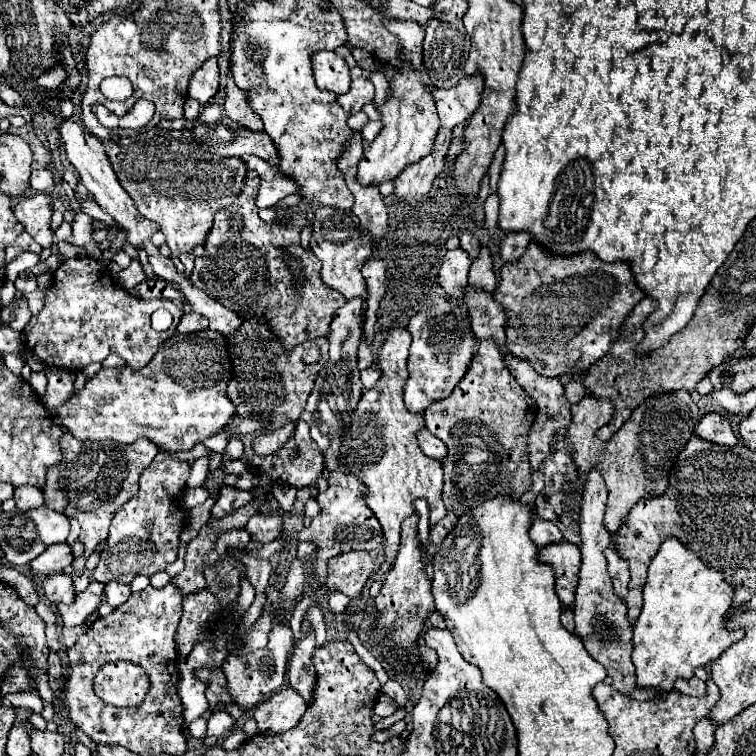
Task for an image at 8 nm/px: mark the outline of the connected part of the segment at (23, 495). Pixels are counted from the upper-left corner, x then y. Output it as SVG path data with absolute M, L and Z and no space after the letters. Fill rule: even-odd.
M33 486L15 488L13 498L15 498L19 510L31 510L31 508L43 506L43 492L39 488L33 488Z

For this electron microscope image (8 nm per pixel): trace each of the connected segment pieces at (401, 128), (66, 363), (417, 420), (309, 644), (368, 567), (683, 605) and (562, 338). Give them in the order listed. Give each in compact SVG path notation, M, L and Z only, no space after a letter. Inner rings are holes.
M401 18L385 20L385 28L393 36L397 36L401 48L401 60L407 66L401 66L397 74L389 80L389 98L381 106L375 106L377 112L381 114L383 128L375 136L375 140L367 146L359 162L357 180L363 186L379 186L381 182L395 180L409 164L415 164L421 158L425 158L429 152L433 152L433 142L439 130L439 116L433 98L435 86L429 80L421 58L425 30L417 22L401 20Z
M81 256L63 260L55 270L53 286L45 294L45 306L37 316L31 316L23 334L27 348L47 366L79 372L87 364L103 362L111 352L117 352L127 360L127 366L139 370L147 366L157 354L157 348L177 332L181 316L183 310L175 302L135 298L117 288L109 278L109 270L101 268L97 260ZM157 308L167 308L175 316L171 328L165 332L151 328L149 318Z
M391 328L385 344L379 350L379 370L381 378L373 388L363 388L361 400L357 408L353 410L351 426L349 426L349 436L347 436L347 446L341 446L339 452L339 470L345 474L355 474L363 484L365 484L365 504L373 510L375 518L379 520L385 536L385 562L393 566L393 560L387 560L387 554L395 554L399 548L399 534L401 534L401 524L405 518L415 514L413 502L417 498L425 498L429 504L429 526L433 528L439 520L445 518L447 510L441 500L441 490L443 490L443 472L441 472L441 462L427 458L421 448L417 448L417 438L415 434L419 428L425 426L423 414L413 416L405 404L403 404L403 384L407 382L407 350L411 344L411 336L405 328Z
M309 628L307 636L293 648L289 662L287 662L287 682L293 686L293 690L301 692L307 706L313 700L313 688L315 688L315 668L311 662L311 656L315 652L315 632Z
M347 552L329 560L327 590L343 592L355 598L365 588L367 580L375 572L375 560L369 552Z
M675 538L665 540L657 556L651 560L649 578L643 588L643 600L643 612L633 626L633 664L639 688L655 688L657 694L667 694L673 690L677 678L693 678L695 668L707 666L709 662L717 660L717 656L721 656L725 648L729 648L743 636L743 632L729 632L725 628L723 616L733 602L733 586L725 582L725 576L721 576L719 570L707 568Z
M529 244L527 252L515 264L505 264L499 272L499 284L495 288L493 298L503 306L507 316L505 322L505 348L511 356L519 360L527 360L533 370L545 378L561 378L561 376L579 376L589 370L605 352L609 344L617 340L617 324L621 324L621 316L637 304L645 292L637 288L631 268L627 262L601 262L593 252L583 252L581 256L549 256L549 252L541 252L537 244Z

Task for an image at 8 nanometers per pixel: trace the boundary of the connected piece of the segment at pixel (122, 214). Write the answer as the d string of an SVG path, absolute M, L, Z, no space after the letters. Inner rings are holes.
M71 118L61 122L59 134L61 134L63 146L65 146L65 152L67 152L67 160L77 168L77 172L79 172L81 182L85 184L85 188L93 194L95 202L97 202L117 224L125 226L125 230L127 230L127 240L129 240L135 248L139 248L141 240L147 240L147 238L153 236L159 228L157 228L157 224L153 224L151 220L145 220L145 218L137 212L137 208L135 208L133 200L129 198L129 194L123 192L119 180L117 180L117 176L115 176L115 172L113 172L113 168L111 168L111 162L109 162L109 158L107 158L107 154L105 154L105 148L103 148L103 144L101 144L101 140L97 140L95 136L85 134L85 132L83 132L83 126L77 124L77 122L71 120Z

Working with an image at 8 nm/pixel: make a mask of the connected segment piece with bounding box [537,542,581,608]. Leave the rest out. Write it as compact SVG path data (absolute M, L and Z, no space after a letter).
M559 542L549 544L539 550L539 562L549 564L555 572L555 590L563 606L573 608L575 588L579 580L579 566L581 566L581 552L575 544Z

